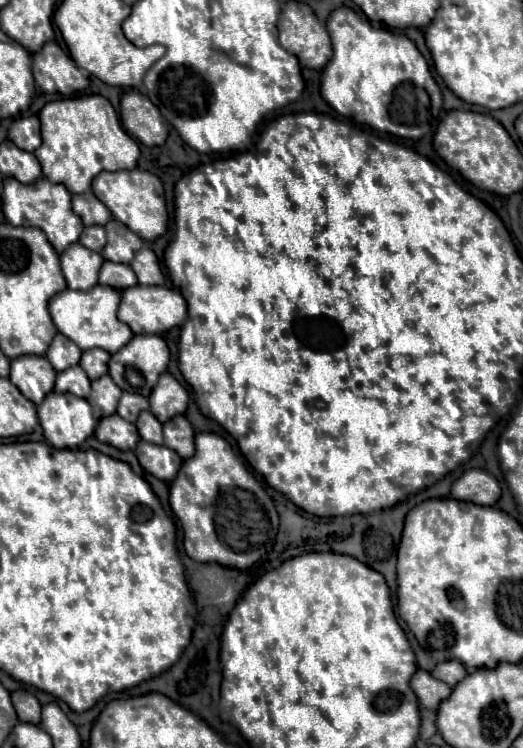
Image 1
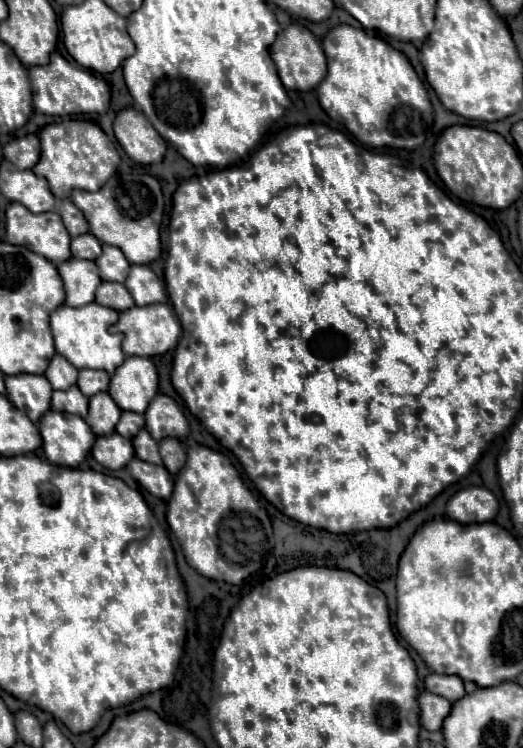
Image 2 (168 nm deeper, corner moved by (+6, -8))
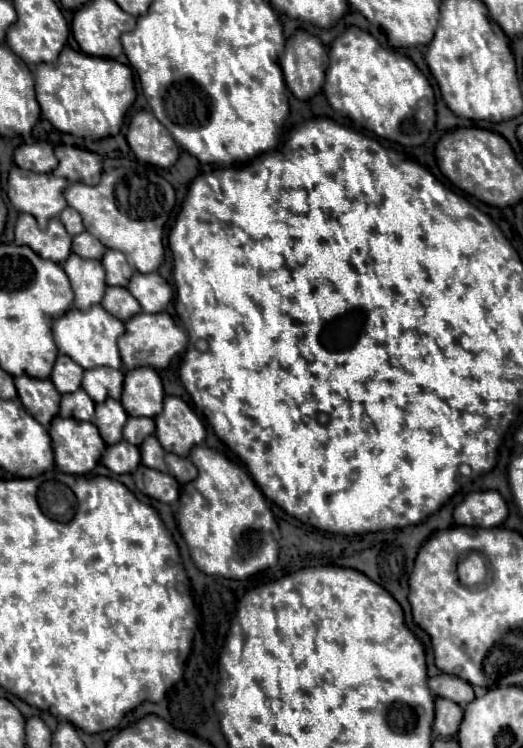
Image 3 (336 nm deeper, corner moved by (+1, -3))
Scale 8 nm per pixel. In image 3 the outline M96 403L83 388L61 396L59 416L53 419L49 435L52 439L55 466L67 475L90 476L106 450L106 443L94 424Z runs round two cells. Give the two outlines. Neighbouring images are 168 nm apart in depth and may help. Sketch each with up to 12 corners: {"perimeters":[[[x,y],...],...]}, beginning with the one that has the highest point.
{"perimeters":[[[83,388],[61,396],[59,416],[94,422],[96,403]],[[55,417],[55,466],[90,476],[106,450],[94,422]]]}

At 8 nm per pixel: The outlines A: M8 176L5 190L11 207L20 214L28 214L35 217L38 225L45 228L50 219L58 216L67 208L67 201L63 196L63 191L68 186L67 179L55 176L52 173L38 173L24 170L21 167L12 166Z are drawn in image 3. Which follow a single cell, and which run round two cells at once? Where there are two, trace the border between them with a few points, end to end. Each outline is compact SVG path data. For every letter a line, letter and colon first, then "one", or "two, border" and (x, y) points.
A: one

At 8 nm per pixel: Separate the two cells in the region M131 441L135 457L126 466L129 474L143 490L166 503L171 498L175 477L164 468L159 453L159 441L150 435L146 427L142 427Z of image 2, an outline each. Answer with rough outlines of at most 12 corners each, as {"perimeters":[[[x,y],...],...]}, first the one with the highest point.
{"perimeters":[[[142,427],[131,441],[135,457],[163,465],[159,441]],[[133,457],[126,468],[143,490],[165,503],[175,477],[164,465]]]}

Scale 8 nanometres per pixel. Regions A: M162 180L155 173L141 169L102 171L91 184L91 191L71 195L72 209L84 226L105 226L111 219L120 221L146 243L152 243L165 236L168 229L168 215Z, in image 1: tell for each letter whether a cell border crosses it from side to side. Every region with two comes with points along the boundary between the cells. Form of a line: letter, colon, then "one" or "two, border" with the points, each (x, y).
A: two, border (91, 190), (105, 207), (111, 218)

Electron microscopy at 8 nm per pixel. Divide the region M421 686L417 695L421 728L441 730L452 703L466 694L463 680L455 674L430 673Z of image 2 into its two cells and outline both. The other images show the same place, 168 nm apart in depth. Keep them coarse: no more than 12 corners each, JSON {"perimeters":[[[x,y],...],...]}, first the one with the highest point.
{"perimeters":[[[430,673],[421,686],[451,703],[466,694],[455,674]],[[420,687],[417,704],[421,728],[442,729],[452,703]]]}

